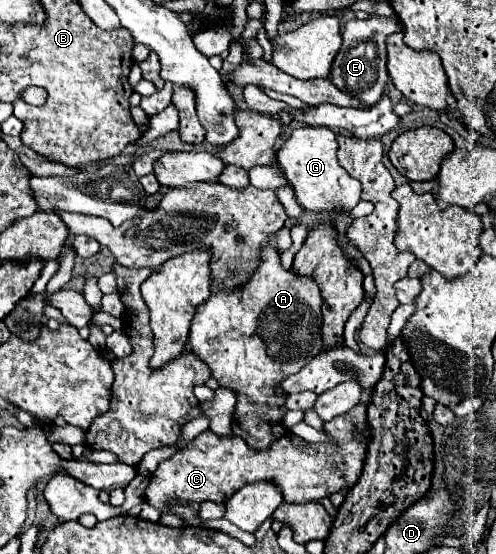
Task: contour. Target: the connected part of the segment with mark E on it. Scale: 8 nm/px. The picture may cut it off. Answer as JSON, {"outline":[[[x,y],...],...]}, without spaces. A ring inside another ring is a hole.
{"outline":[[[371,16],[367,20],[349,20],[343,26],[343,46],[333,60],[331,68],[331,82],[341,88],[343,92],[357,96],[367,106],[373,106],[385,92],[389,82],[387,76],[387,52],[385,52],[385,38],[393,32],[399,32],[401,26],[397,24],[397,16],[393,18],[377,18]]]}

